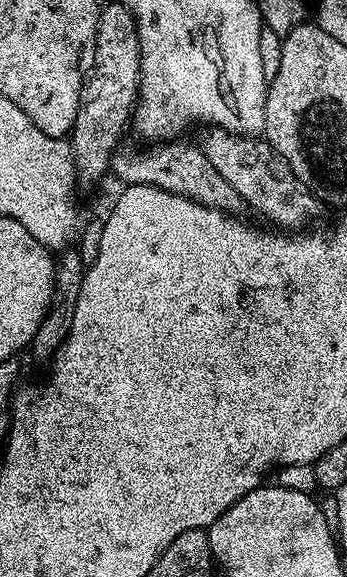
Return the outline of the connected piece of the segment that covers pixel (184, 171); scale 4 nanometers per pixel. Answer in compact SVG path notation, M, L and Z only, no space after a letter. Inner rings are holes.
M173 139L160 147L153 147L146 157L136 157L133 153L114 156L111 169L115 174L125 180L126 186L154 185L163 191L171 191L175 195L183 195L203 207L211 207L215 211L223 211L230 215L241 215L246 212L247 206L244 199L211 167L211 159L207 159L204 148L188 145L185 139Z

